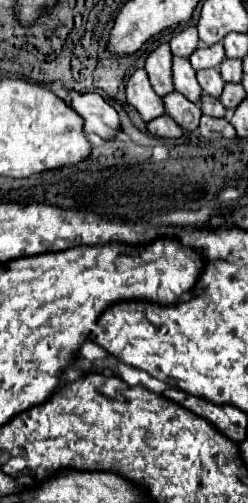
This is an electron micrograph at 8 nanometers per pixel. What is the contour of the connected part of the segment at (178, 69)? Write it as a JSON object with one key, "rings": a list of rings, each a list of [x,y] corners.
{"rings":[[[179,56],[173,58],[173,84],[175,84],[177,92],[181,92],[191,102],[199,104],[203,88],[199,86],[199,82],[195,78],[195,70],[187,58],[179,58]]]}

